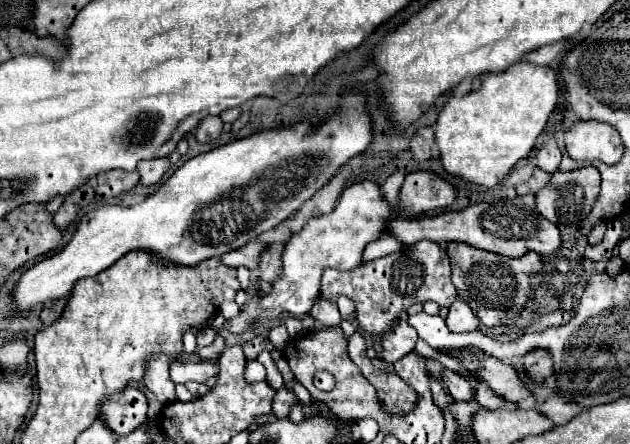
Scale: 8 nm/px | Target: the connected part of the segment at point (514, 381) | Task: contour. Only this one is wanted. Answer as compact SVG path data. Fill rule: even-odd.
M487 356L477 366L475 376L507 402L521 402L529 396L529 390L527 390L527 384L523 382L523 378L517 376L517 372L509 364L503 364L497 358Z

